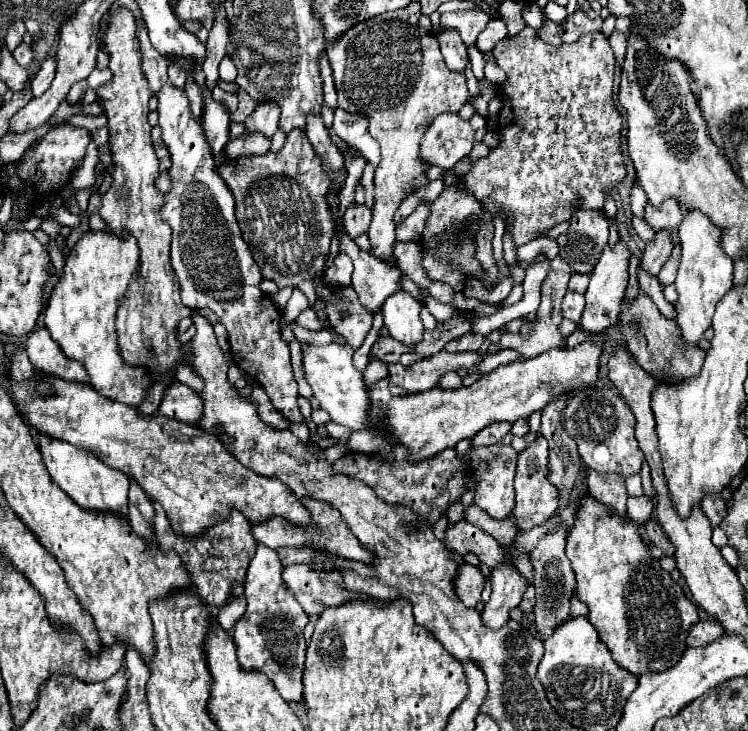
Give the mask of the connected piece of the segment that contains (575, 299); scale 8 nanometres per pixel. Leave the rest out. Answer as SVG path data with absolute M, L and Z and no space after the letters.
M568 291L562 301L562 315L566 319L572 319L574 323L578 323L582 313L584 313L584 295L576 293L576 291Z

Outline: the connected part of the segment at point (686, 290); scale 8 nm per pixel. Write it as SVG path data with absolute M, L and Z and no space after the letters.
M684 211L684 221L680 225L680 247L682 259L678 265L674 287L678 291L678 299L674 303L674 323L680 329L682 345L696 347L704 337L704 331L710 327L716 303L730 291L732 287L732 259L724 255L718 247L720 229L710 223L710 219L700 211Z

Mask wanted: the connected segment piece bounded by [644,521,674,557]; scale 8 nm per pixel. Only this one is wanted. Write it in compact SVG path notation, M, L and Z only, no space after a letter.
M648 521L644 527L646 527L646 533L648 533L648 539L656 547L660 547L668 557L674 557L674 545L672 545L672 541L668 541L668 535L660 529L660 525L656 521Z

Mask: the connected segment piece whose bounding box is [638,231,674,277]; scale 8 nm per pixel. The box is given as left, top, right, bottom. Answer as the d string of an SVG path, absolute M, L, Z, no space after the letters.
M662 231L662 233L656 233L656 239L654 241L650 241L648 245L646 245L646 253L642 253L642 257L640 257L640 269L642 271L646 271L648 275L658 275L658 271L660 271L660 267L666 263L666 259L670 257L670 253L672 253L672 241L670 241L670 237Z

